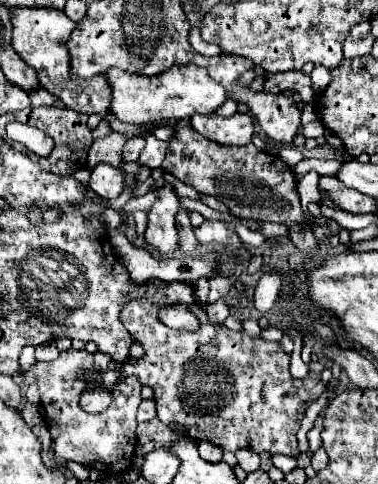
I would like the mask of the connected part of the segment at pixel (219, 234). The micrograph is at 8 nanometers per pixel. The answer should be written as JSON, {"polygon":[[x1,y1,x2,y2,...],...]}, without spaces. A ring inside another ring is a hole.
{"polygon":[[205,220,199,228,195,228,195,236,199,238,199,242,207,244,207,242,217,242,223,246,233,246,233,248,243,248,241,238,237,236,235,230,231,230,227,226,227,222,223,220]]}

